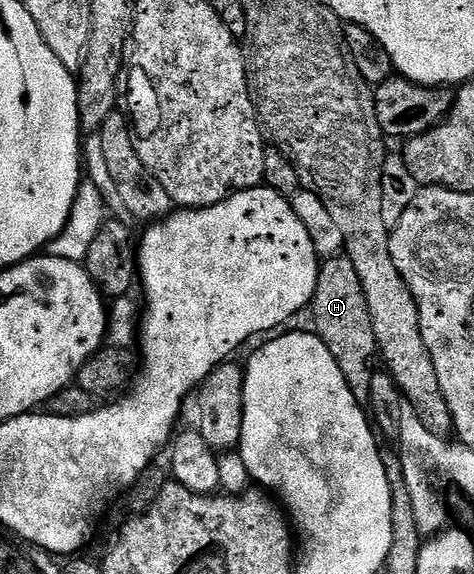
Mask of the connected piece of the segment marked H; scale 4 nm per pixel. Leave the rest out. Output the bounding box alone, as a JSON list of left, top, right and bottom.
[310,255,378,406]

